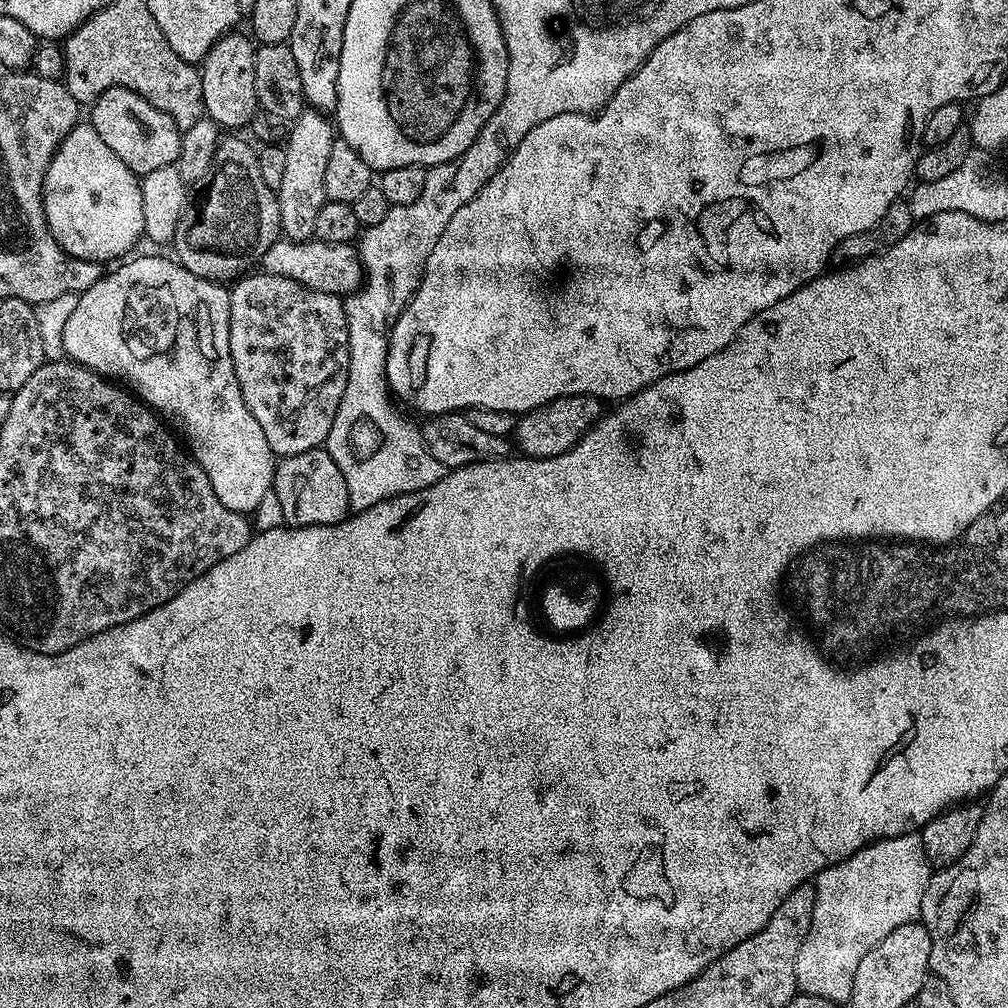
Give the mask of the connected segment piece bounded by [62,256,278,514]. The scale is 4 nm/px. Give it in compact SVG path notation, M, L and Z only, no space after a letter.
M140 256L137 260L132 260L133 258L128 258L123 261L124 264L121 268L116 268L112 273L101 275L98 282L94 282L94 286L90 286L84 292L78 295L78 306L74 306L74 314L70 314L70 319L66 321L66 330L62 330L62 346L64 347L65 357L69 360L73 360L76 364L80 364L83 368L89 368L92 372L97 372L98 375L105 377L113 382L119 382L125 389L131 390L139 399L143 400L153 412L159 414L183 439L186 441L188 439L187 447L190 449L190 455L193 460L196 460L202 466L204 473L210 478L210 486L214 486L214 494L218 494L218 502L222 502L222 506L230 506L230 510L235 512L242 512L245 514L252 514L252 511L263 502L264 499L269 499L270 493L273 491L272 479L276 477L276 466L278 463L277 457L272 455L270 450L270 442L266 442L266 434L262 434L262 426L258 426L258 422L254 419L254 414L250 414L250 410L246 406L246 402L242 398L242 390L238 386L238 378L234 374L234 362L232 361L232 355L230 354L230 292L223 283L207 280L201 276L195 276L190 274L190 270L186 270L183 266L178 263L175 259L169 258L167 260L164 256Z

